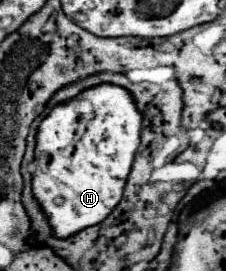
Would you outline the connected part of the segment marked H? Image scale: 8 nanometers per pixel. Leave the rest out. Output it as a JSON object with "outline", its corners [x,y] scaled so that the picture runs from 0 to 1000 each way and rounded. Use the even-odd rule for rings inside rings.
{"outline":[[[451,306],[398,328],[354,336],[336,358],[292,380],[248,387],[168,461],[159,483],[159,550],[150,550],[150,638],[142,638],[142,720],[168,742],[177,771],[212,801],[230,867],[257,882],[301,882],[354,860],[381,838],[451,823],[496,771],[531,749],[549,720],[549,683],[575,646],[602,550],[619,535],[628,483],[628,417],[602,395],[593,351],[531,321]]]}

